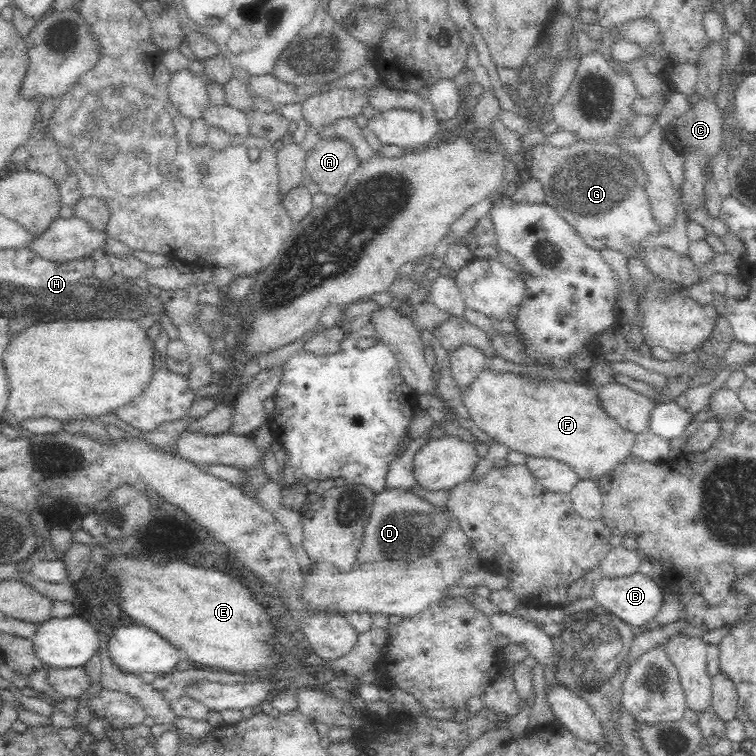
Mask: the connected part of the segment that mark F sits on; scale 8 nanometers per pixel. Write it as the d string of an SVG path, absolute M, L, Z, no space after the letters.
M485 368L478 373L474 382L462 394L463 404L474 424L496 442L528 456L545 456L571 466L581 480L597 481L620 464L626 464L632 456L632 447L637 434L622 428L599 401L597 387L592 382L567 383L559 379L532 383L526 375L510 371L496 372Z

